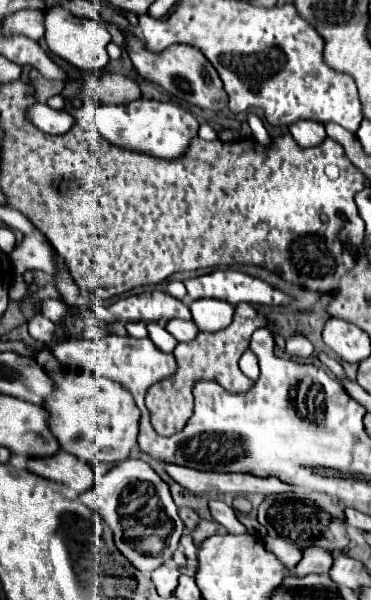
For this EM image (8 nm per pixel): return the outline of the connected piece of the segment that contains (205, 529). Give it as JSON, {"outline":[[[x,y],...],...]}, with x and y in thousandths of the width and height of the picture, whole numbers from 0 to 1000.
{"outline":[[[544,865],[544,868],[534,872],[534,878],[528,878],[512,892],[518,892],[523,905],[539,908],[544,898],[555,898],[555,895],[566,895],[566,892],[588,892],[588,888],[609,888],[609,878],[598,878],[598,875],[582,872],[582,868],[550,868],[550,865]]]}

